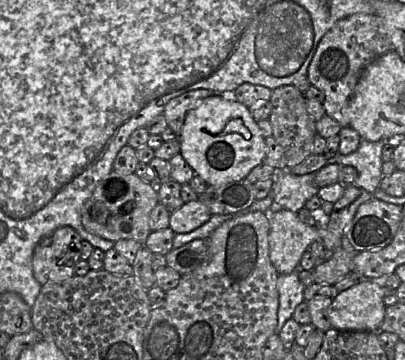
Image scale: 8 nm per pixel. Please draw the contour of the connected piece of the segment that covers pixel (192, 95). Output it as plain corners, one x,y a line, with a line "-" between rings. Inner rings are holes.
196,89
175,97
167,103
163,114
168,126
177,135
177,137
181,133
187,112
194,109
204,99
215,95
236,101
234,91
220,92
209,89

